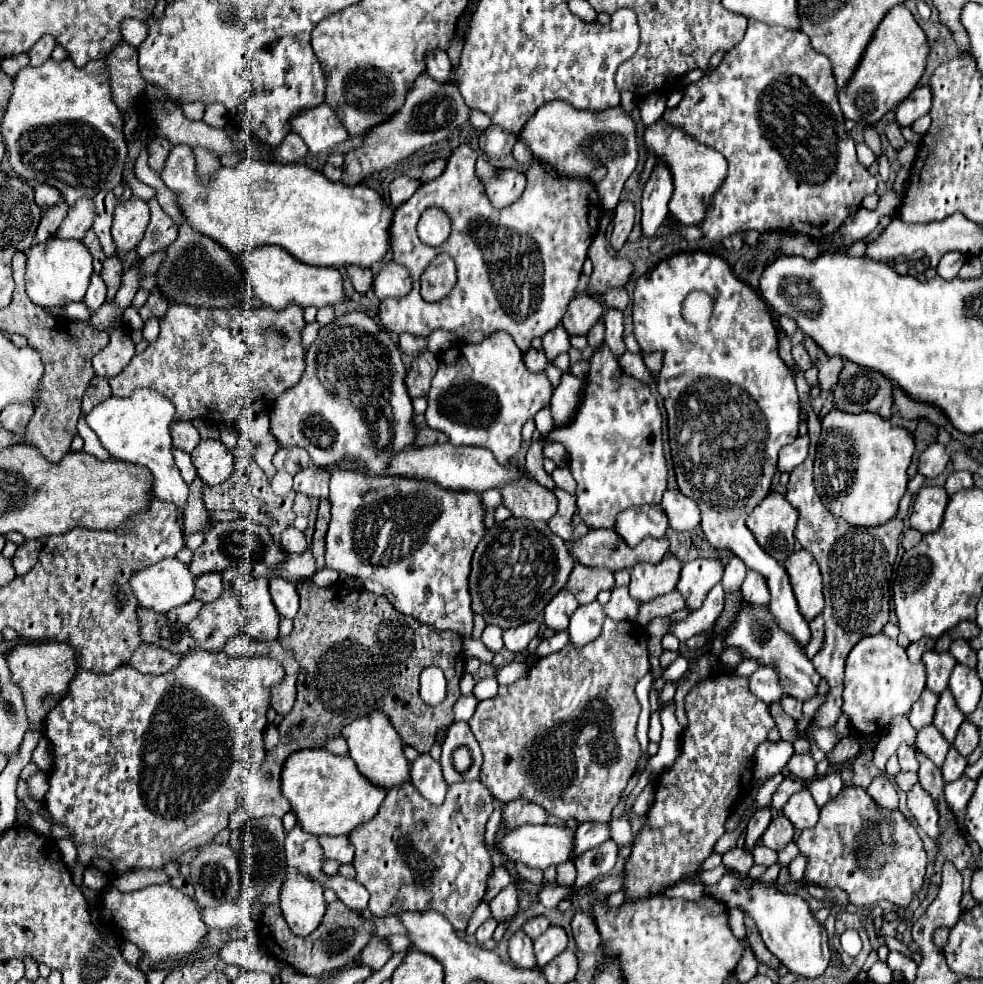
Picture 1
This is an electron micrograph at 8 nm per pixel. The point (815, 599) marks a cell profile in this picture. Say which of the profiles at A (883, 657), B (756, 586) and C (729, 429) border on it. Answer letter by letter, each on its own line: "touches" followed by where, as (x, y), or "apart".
A: apart
B: apart
C: touches (794, 593)

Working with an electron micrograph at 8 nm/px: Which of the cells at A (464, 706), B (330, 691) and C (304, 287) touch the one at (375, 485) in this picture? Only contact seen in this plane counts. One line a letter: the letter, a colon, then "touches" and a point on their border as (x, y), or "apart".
A: apart
B: touches (404, 613)
C: apart

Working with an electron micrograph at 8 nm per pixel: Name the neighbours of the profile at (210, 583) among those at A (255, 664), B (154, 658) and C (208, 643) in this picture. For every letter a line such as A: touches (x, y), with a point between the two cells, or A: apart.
A: apart
B: apart
C: touches (221, 592)

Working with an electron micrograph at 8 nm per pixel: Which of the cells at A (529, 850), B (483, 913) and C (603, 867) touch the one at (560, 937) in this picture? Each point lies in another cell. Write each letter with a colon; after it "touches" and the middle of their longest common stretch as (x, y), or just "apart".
A: apart
B: apart
C: apart

